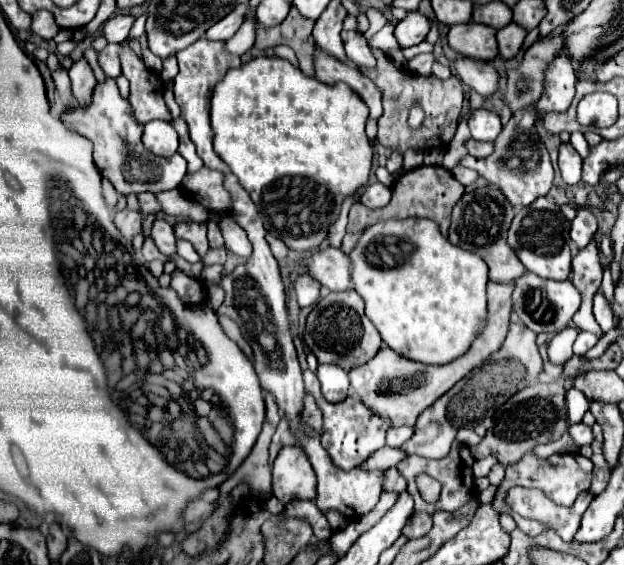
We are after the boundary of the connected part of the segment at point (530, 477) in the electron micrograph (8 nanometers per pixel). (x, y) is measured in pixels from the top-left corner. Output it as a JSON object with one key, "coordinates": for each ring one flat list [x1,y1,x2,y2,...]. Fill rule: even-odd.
{"coordinates":[[526,454,518,464,506,468,506,478,498,486,498,492,496,492,496,498,494,498,496,512,508,512,510,510,510,506,504,504,502,498,506,498,506,492,514,486,538,488,558,506,572,506,578,492,590,488,590,480,592,480,592,462,588,458,584,458,582,454,560,454,560,456,556,456,554,464,550,460,542,460,534,454]]}

